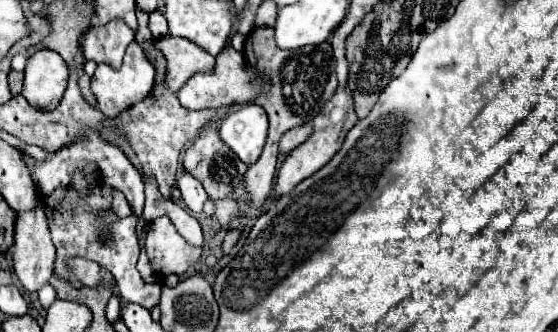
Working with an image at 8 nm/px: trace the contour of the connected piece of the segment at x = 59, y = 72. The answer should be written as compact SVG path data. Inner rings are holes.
M38 50L28 58L22 96L34 108L52 110L62 100L68 82L68 66L54 50Z

